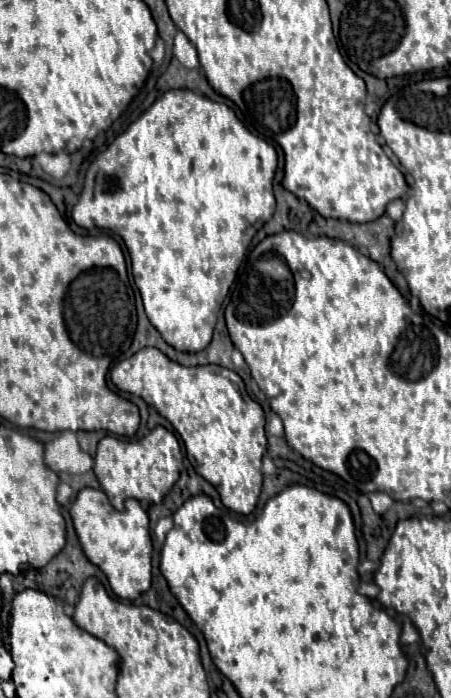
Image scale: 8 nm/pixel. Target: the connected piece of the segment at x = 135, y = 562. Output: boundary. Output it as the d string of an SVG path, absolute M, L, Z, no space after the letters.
M83 488L77 494L69 514L87 560L101 568L115 596L123 600L135 600L149 590L153 548L151 548L151 534L149 534L149 518L137 500L127 500L125 512L117 512L109 504L103 490Z

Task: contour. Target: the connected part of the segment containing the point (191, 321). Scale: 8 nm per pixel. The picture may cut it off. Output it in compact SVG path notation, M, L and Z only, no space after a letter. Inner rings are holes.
M169 90L165 92L149 110L145 110L121 136L117 136L113 140L113 144L101 152L93 164L89 166L87 174L85 174L85 184L83 184L83 192L79 196L77 206L73 208L73 222L83 228L83 230L91 230L99 228L99 230L109 230L113 234L117 234L125 246L127 252L131 256L131 274L133 280L141 292L141 300L145 306L145 314L149 318L149 322L157 328L157 332L161 334L161 338L173 346L179 352L199 352L203 348L209 346L211 342L211 334L215 330L215 320L217 320L217 312L237 276L239 264L251 244L251 238L257 234L257 230L273 216L275 210L275 198L273 198L273 176L275 176L275 168L277 168L277 152L271 144L267 144L265 140L253 136L235 116L235 112L219 102L211 102L207 100L203 94L193 92L193 90Z

